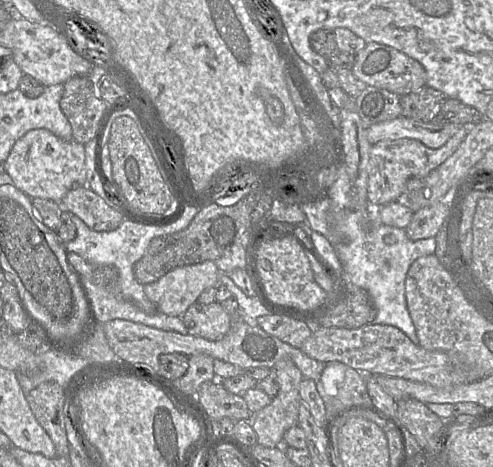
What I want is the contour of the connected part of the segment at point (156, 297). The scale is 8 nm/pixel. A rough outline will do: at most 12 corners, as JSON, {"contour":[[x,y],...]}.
{"contour":[[215,261],[176,267],[144,284],[157,310],[182,316],[207,288]]}

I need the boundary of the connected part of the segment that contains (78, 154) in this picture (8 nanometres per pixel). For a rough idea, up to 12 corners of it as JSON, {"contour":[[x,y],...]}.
{"contour":[[47,129],[13,145],[4,169],[31,199],[85,185],[85,147]]}

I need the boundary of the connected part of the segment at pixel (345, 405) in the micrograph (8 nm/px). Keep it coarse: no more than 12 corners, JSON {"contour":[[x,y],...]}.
{"contour":[[341,362],[326,363],[317,391],[326,425],[362,407],[375,411],[368,375]]}

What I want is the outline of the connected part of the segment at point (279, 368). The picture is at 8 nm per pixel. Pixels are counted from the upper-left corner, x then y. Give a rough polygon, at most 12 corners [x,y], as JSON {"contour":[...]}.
{"contour":[[291,359],[272,370],[278,394],[251,419],[257,442],[281,446],[298,425],[304,378]]}

